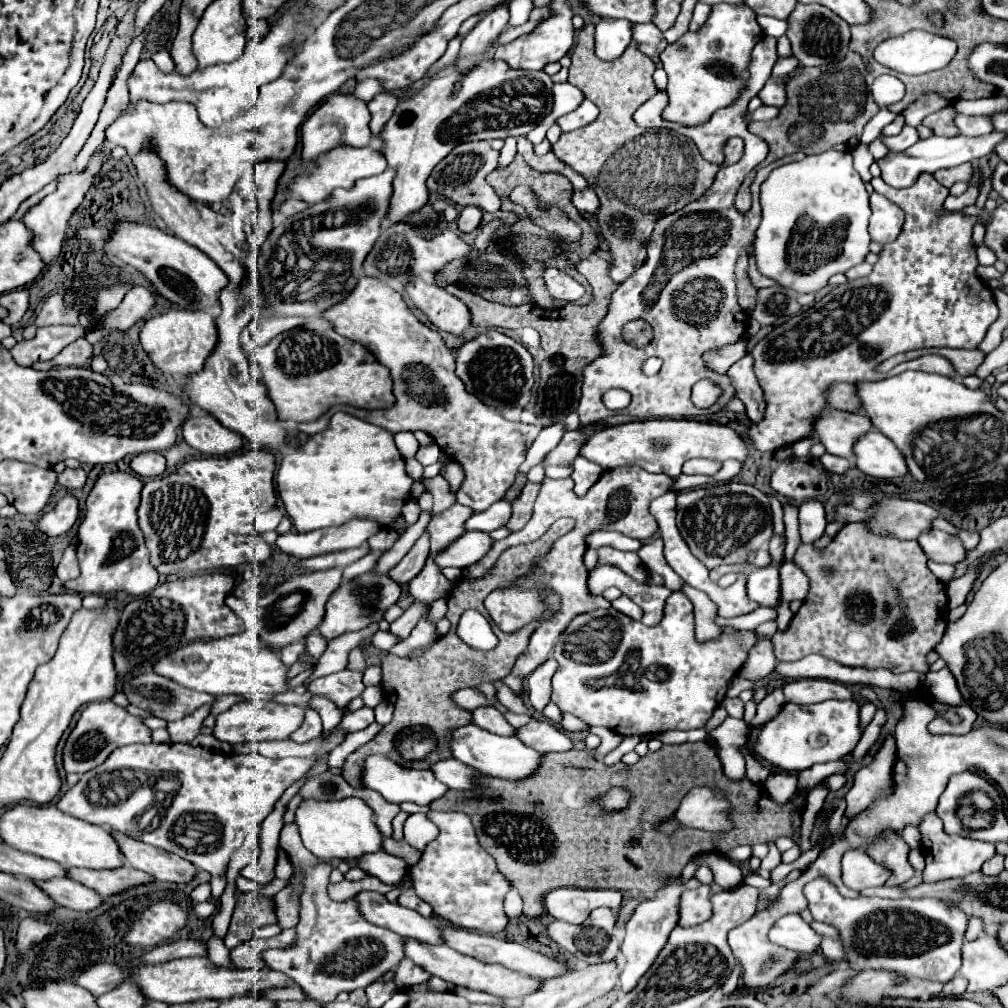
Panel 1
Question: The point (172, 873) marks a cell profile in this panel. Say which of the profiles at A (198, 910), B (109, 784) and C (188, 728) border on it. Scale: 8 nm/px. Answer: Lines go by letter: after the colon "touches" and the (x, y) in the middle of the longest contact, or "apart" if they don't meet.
A: apart
B: touches (157, 847)
C: apart

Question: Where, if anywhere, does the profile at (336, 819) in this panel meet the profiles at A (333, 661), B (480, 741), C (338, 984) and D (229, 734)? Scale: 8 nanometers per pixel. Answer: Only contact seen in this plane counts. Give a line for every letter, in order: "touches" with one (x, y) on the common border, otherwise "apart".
A: apart
B: apart
C: touches (325, 859)
D: apart

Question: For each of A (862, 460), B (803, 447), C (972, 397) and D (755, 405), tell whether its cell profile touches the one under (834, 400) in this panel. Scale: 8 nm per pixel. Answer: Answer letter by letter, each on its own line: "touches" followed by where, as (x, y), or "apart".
A: apart
B: apart
C: touches (857, 398)
D: apart

